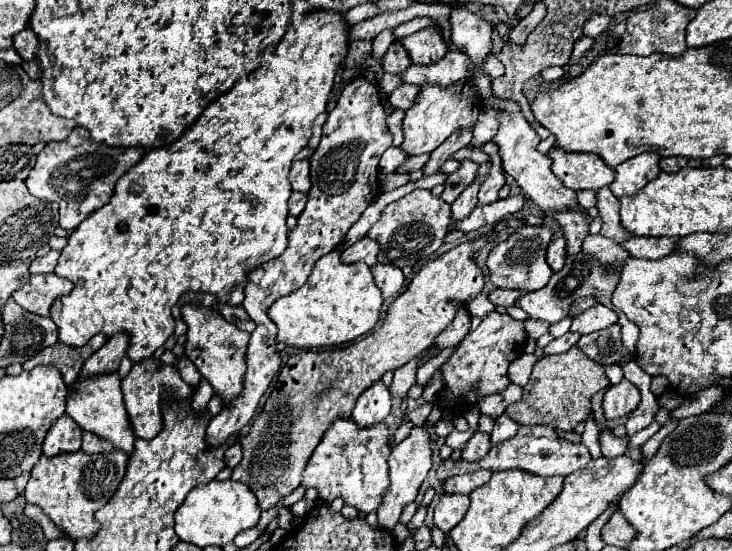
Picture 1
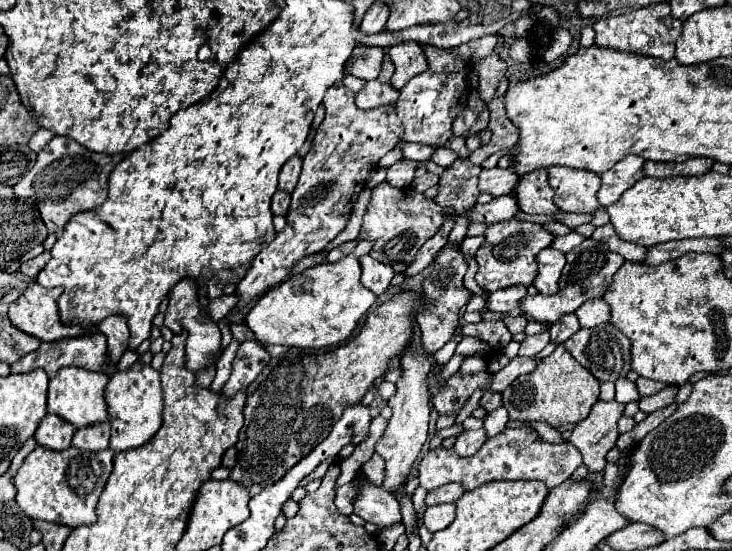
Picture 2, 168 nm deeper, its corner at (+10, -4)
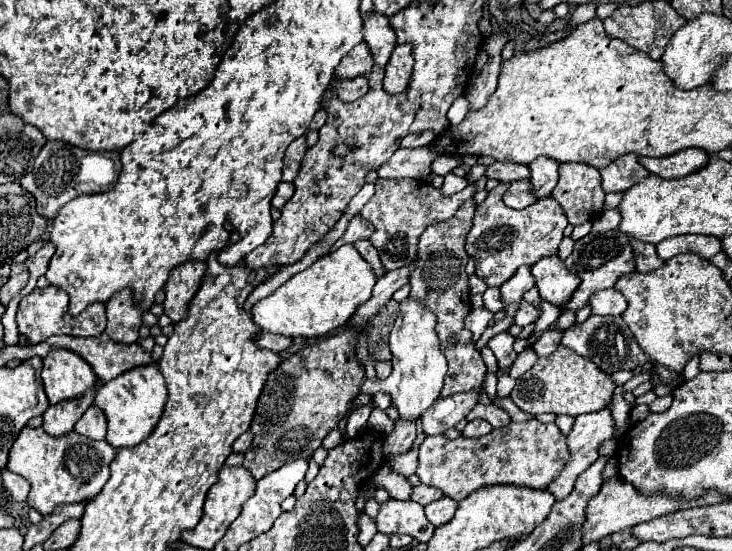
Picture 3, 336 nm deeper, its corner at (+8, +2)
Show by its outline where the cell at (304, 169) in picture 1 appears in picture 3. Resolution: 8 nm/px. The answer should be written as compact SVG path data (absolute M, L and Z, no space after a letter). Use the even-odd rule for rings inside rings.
M300 136L296 138L288 148L286 148L286 156L284 156L284 172L282 172L282 178L286 182L294 182L298 170L300 170L300 162L302 162L302 156L306 152L306 136Z

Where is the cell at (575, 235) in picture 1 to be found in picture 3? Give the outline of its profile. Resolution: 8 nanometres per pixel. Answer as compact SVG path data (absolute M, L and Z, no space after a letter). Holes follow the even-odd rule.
M538 158L530 164L530 184L532 184L532 192L542 198L542 196L550 196L550 192L554 190L556 182L558 182L558 162L552 158Z

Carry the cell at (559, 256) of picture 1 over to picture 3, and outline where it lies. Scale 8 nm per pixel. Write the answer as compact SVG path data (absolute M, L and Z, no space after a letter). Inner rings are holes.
M548 256L532 266L532 276L536 278L536 288L540 298L558 306L560 310L576 292L580 280L574 276L558 256Z

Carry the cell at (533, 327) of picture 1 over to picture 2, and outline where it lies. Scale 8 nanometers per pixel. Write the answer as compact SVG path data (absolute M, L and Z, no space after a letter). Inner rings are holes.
M524 316L506 318L504 322L506 322L506 326L508 326L508 330L510 330L512 334L520 334L520 332L524 332L524 328L526 328L526 324L528 324L528 320L526 320Z

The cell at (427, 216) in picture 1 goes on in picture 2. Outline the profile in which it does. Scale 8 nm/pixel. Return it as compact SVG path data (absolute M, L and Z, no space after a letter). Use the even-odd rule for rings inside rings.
M382 182L376 186L372 200L366 208L358 240L374 241L370 256L378 262L392 266L394 272L404 272L412 264L412 258L416 256L420 246L430 236L434 236L436 230L442 226L444 212L454 212L454 210L434 204L432 200L424 198L420 192L412 188L394 188L388 182Z

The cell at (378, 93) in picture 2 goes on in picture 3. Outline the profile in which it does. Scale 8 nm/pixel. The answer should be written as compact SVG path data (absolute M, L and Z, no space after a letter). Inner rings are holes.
M364 76L352 80L332 80L328 90L334 90L336 98L342 102L354 102L368 92L368 80Z

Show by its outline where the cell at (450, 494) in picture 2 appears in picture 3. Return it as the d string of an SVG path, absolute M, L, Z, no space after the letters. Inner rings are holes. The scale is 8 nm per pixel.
M418 484L418 486L412 488L410 500L414 500L414 502L426 506L426 504L430 504L430 502L442 498L442 496L444 496L444 494L438 492L438 488L432 488L432 486L426 486L426 484Z

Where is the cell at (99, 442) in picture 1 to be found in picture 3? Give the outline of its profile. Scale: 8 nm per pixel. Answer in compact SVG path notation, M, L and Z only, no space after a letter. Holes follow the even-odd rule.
M90 406L84 416L76 422L74 430L82 436L88 436L90 440L102 440L106 436L106 416L100 408Z

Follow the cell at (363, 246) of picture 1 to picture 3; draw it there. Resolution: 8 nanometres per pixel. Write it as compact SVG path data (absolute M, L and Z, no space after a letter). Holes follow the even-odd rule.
M358 214L358 216L354 216L354 218L350 220L348 230L346 230L344 236L332 246L332 250L338 250L338 244L344 246L344 244L352 244L354 240L360 240L360 238L370 238L372 230L374 230L372 224L370 224L368 220L364 220L364 218Z

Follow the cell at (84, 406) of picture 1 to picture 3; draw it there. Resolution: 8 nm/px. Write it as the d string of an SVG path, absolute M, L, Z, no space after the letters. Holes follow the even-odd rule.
M50 350L42 360L42 386L50 404L80 398L96 382L92 368L70 350Z

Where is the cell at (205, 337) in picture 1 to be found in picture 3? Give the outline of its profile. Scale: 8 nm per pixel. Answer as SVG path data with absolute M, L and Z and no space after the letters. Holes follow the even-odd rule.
M188 260L172 270L172 274L164 286L164 292L166 292L164 314L172 322L180 322L186 318L189 303L202 284L206 268L208 268L206 262Z

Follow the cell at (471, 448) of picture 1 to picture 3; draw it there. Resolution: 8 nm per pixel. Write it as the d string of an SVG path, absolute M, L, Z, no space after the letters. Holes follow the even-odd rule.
M472 420L472 422L468 422L466 424L466 428L464 428L464 436L466 438L480 438L480 436L484 436L484 434L488 434L492 430L492 426L486 422L486 420Z

